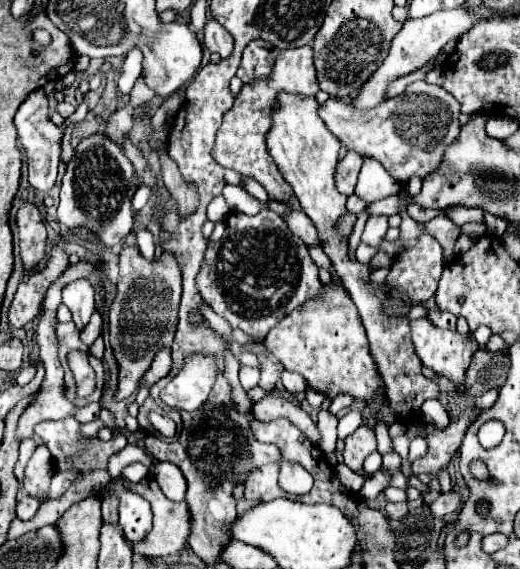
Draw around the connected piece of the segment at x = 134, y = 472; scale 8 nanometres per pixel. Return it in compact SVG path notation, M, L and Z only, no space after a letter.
M135 462L126 466L122 474L131 482L138 483L149 475L149 468L140 462Z

